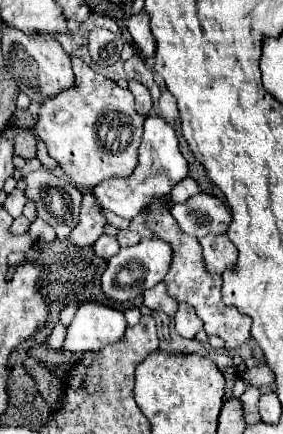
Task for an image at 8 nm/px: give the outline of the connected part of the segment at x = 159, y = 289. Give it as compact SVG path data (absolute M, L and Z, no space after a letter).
M159 282L153 288L145 290L143 292L143 302L145 302L145 306L149 306L155 312L165 312L169 318L173 318L173 314L177 312L177 304L179 304L173 296L167 294L165 282Z

